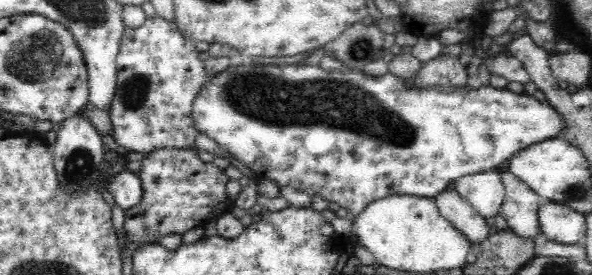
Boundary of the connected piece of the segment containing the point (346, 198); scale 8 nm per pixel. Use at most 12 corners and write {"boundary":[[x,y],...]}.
{"boundary":[[249,62],[191,120],[358,217],[560,138],[527,93]]}

